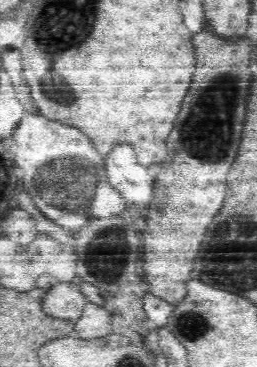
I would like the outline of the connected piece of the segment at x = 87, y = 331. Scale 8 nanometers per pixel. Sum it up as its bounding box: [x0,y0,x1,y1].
[73,300,113,338]

